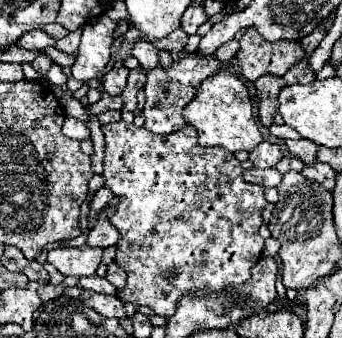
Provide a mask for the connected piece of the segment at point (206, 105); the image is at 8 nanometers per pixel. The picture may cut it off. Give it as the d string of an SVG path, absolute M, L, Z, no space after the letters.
M230 40L228 44L220 46L215 56L224 64L224 68L212 78L204 80L198 96L184 108L186 122L198 130L200 146L220 146L230 152L238 152L238 150L248 152L248 150L254 150L254 146L262 142L258 122L254 120L254 114L252 114L250 92L246 84L232 70L232 63L238 49L238 40Z

